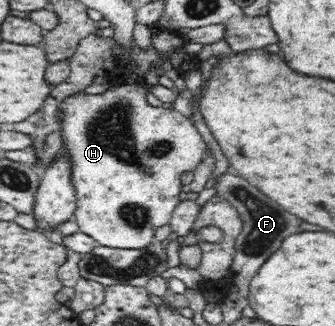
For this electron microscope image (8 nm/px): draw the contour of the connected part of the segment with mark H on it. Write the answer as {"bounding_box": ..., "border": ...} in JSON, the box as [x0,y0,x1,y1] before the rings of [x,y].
{"bounding_box":[61,84,207,249],"border":[[[143,84],[114,86],[104,94],[87,96],[78,93],[61,104],[65,113],[62,123],[63,143],[72,162],[72,183],[76,190],[76,210],[73,221],[79,231],[95,240],[97,246],[114,249],[142,249],[154,244],[155,230],[170,222],[179,204],[179,176],[199,164],[206,154],[207,144],[191,118],[177,110],[153,108],[147,104]]]}

